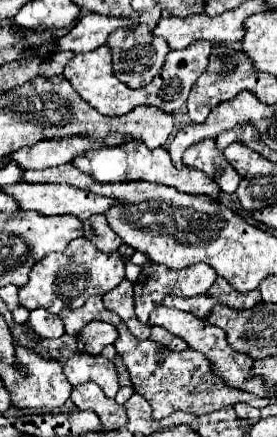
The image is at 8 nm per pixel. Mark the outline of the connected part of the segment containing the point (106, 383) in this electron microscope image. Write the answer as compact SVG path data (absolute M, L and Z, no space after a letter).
M57 351L55 357L63 363L67 381L71 387L79 387L81 383L95 381L107 397L115 397L119 391L117 371L109 359L103 355L87 355L87 353L73 353L73 351Z

